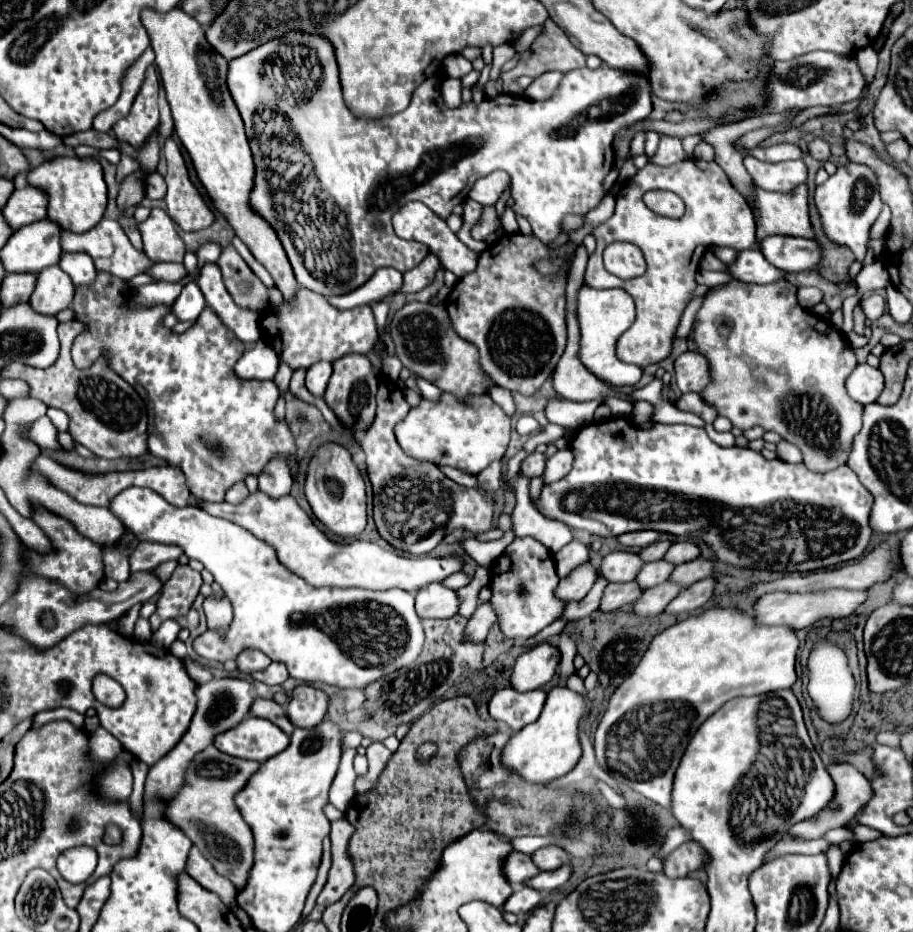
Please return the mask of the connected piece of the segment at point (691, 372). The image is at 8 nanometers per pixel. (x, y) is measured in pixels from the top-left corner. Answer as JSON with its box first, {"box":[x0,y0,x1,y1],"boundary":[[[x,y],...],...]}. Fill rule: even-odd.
{"box":[675,352,711,394],"boundary":[[[683,352],[675,360],[675,378],[683,394],[703,392],[711,384],[709,360],[699,352]]]}

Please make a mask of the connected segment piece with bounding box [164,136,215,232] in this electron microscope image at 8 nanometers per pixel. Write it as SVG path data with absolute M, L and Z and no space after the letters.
M173 136L167 138L164 153L167 162L167 214L179 228L187 232L209 228L215 222L215 214L211 212L199 190L193 186L181 148Z

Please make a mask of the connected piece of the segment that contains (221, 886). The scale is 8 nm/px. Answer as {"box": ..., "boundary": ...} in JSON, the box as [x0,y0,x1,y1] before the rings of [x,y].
{"box":[187,846,237,906],"boundary":[[[193,846],[193,850],[191,850],[187,862],[189,862],[189,864],[187,864],[187,874],[189,874],[191,878],[195,878],[203,888],[215,892],[225,906],[235,906],[237,888],[235,888],[227,878],[219,876],[219,874],[211,868],[211,864],[201,856],[201,852],[199,852],[195,846]]]}

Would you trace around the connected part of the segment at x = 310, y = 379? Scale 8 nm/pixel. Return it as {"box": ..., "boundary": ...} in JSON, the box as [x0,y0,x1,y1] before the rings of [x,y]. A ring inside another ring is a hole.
{"box":[305,362,331,396],"boundary":[[[329,362],[313,364],[313,366],[307,370],[307,382],[305,382],[305,384],[307,384],[307,390],[309,390],[313,396],[323,396],[329,376],[331,376],[331,364],[329,364]]]}

